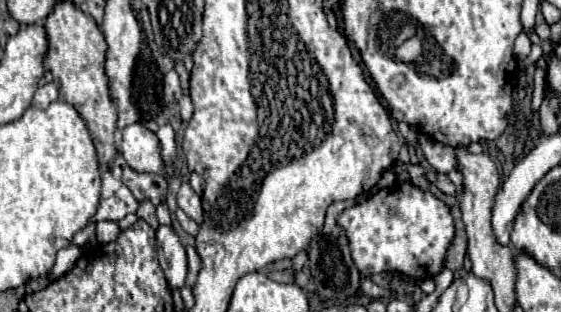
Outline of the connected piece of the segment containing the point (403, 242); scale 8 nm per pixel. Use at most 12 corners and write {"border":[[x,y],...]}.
{"border":[[396,181],[344,209],[362,275],[444,269],[450,207]]}

